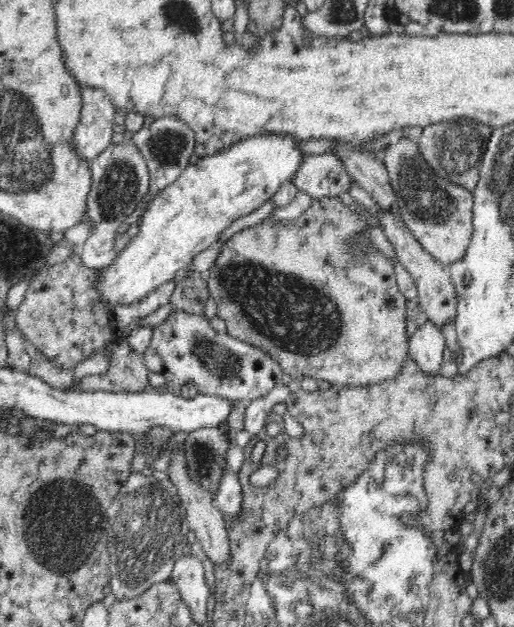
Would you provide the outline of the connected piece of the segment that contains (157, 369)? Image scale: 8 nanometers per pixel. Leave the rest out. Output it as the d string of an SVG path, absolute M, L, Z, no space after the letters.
M172 310L164 322L152 327L152 339L143 357L147 369L164 376L175 391L179 391L184 384L192 384L197 387L200 394L225 397L231 401L240 399L248 403L264 397L284 375L282 367L265 351L227 333L216 332L203 314L194 315L186 311Z

